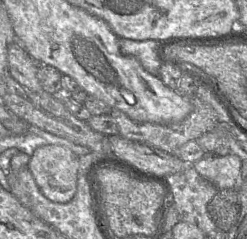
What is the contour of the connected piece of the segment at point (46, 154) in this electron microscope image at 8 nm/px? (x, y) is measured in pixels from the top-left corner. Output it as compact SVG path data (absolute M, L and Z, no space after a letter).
M62 145L38 147L28 168L42 194L52 202L70 202L77 191L79 156Z

